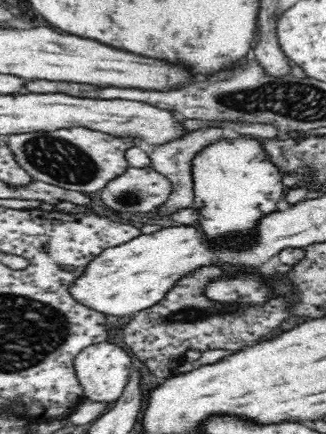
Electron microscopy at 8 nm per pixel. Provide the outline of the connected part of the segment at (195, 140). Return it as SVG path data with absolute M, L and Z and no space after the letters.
M212 120L210 121L206 130L196 130L190 133L185 133L182 137L176 138L171 142L166 142L164 145L157 145L153 152L149 155L151 159L152 167L167 177L173 185L173 192L169 194L167 202L163 206L157 208L157 214L159 217L168 217L173 211L182 208L189 208L192 206L194 201L193 192L193 179L192 179L192 160L193 157L202 149L207 136L213 136L214 139L219 140L221 138L221 126L225 126L224 120Z

